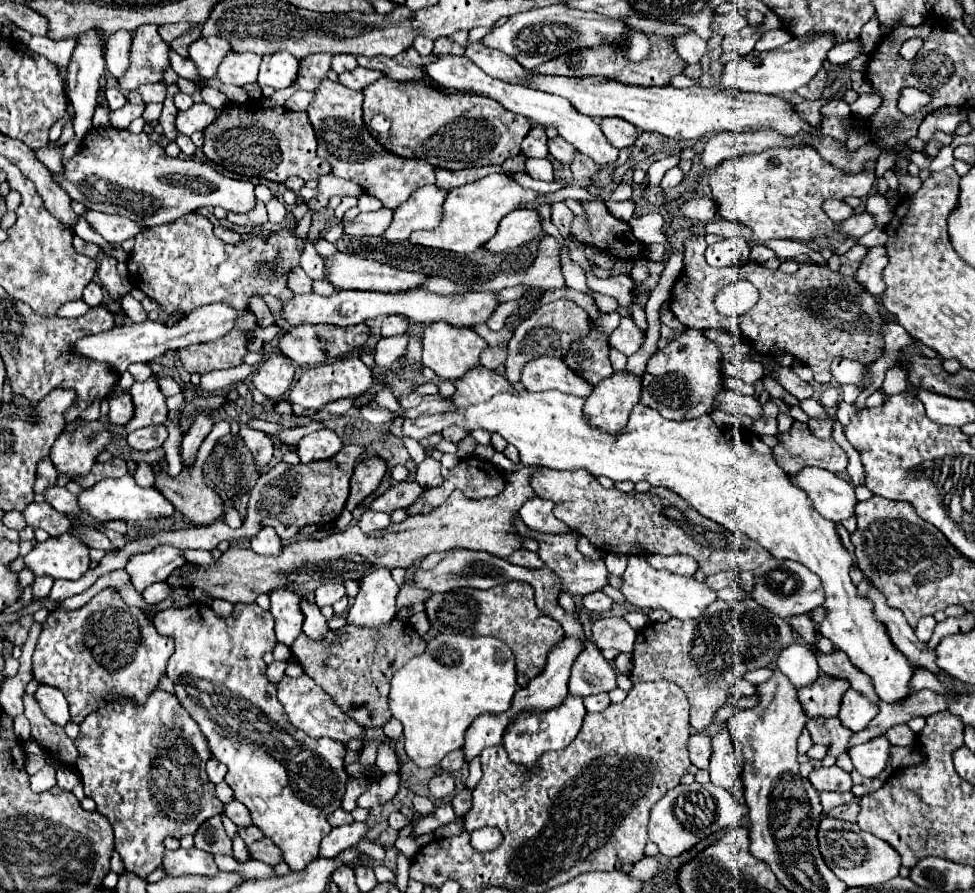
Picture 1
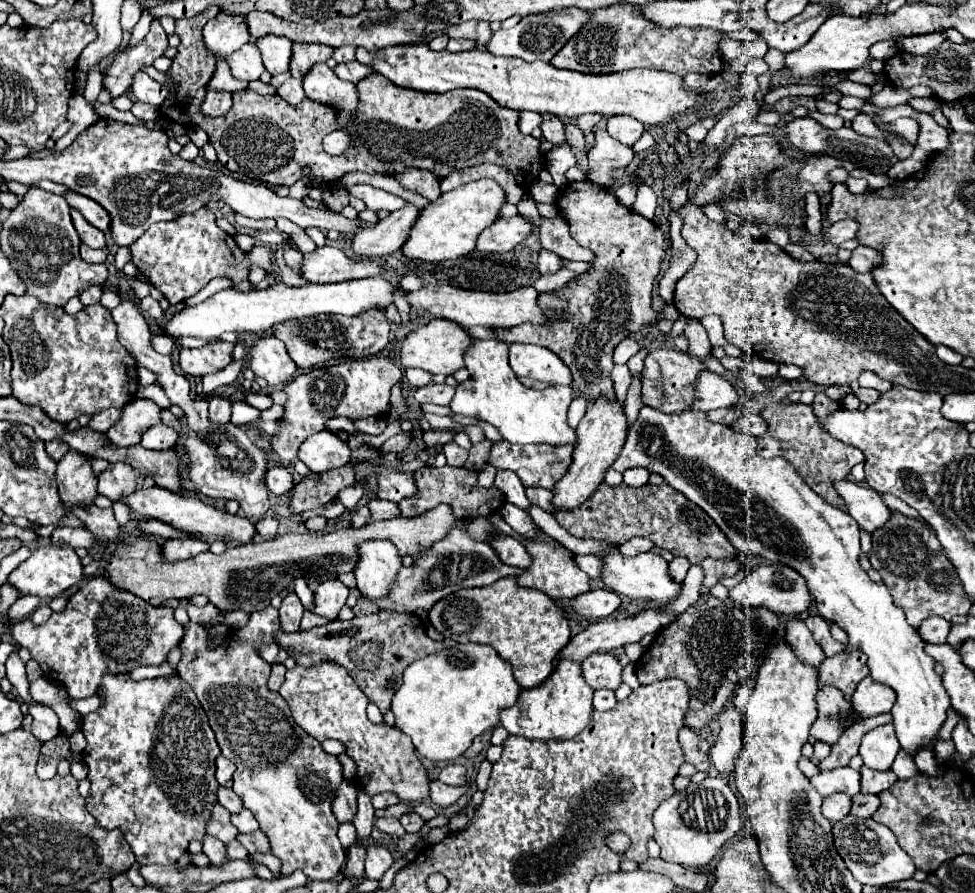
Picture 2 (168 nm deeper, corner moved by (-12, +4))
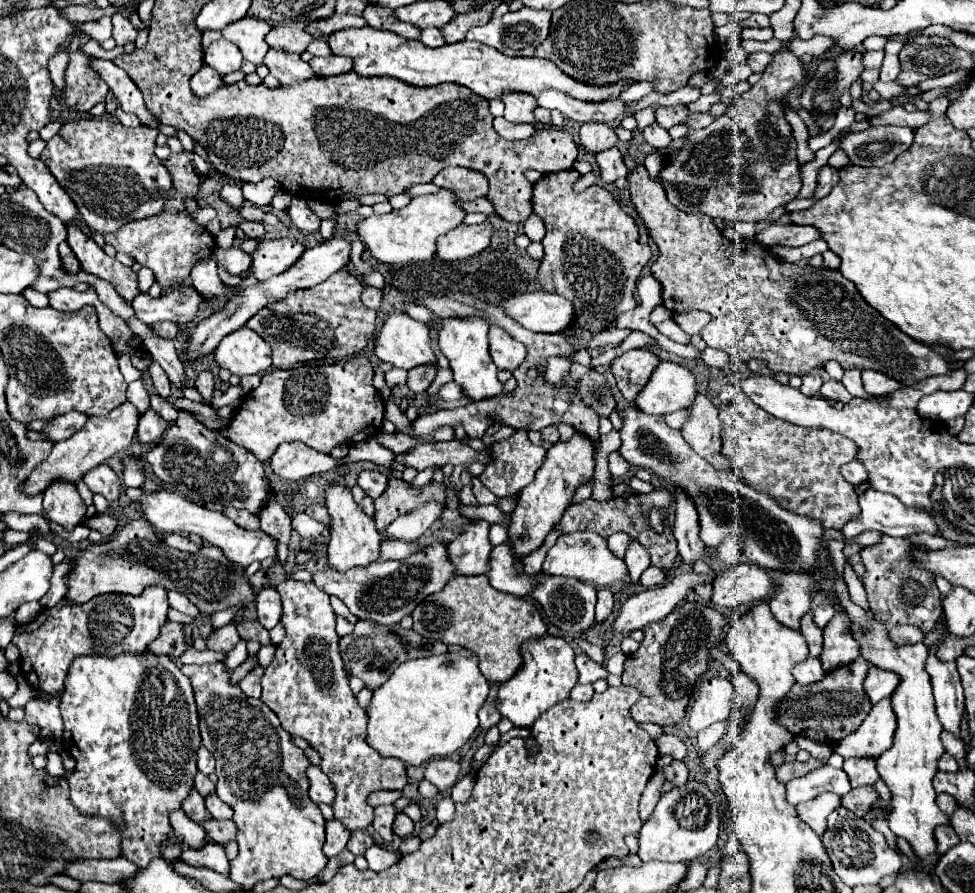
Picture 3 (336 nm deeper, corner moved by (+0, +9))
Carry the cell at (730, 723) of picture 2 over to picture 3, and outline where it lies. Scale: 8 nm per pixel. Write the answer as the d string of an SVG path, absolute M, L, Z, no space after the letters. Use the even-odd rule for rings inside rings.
M720 676L702 678L696 700L694 700L694 704L690 708L690 716L688 716L690 728L700 732L700 730L708 728L710 724L728 718L732 694L734 694L734 690L732 690L730 680L724 680Z

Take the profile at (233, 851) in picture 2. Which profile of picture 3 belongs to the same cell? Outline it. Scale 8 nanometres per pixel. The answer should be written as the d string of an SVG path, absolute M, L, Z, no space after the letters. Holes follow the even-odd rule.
M206 842L206 846L200 850L192 850L192 848L184 850L180 858L184 862L190 862L190 864L202 866L202 868L210 868L210 870L220 872L220 874L228 874L228 870L230 870L224 846L214 844L214 842Z

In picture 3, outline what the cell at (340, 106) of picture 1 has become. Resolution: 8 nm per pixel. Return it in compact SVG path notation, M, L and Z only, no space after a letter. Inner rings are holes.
M274 48L268 50L264 64L270 68L270 74L276 76L280 80L280 84L284 84L284 86L292 86L296 82L310 80L316 76L314 70L310 68L310 64L304 62L298 54L290 54L290 52L274 50Z

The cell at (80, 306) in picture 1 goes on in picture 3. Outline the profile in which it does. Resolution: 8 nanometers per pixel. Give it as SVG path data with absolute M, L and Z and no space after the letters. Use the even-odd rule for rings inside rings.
M30 288L24 290L24 296L26 296L26 300L28 300L32 306L36 306L36 308L44 308L44 306L50 304L46 294L38 294L36 290L30 290Z

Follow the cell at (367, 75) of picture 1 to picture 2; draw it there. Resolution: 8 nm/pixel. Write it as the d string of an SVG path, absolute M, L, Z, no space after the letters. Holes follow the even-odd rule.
M350 61L350 63L338 63L334 67L334 73L344 79L344 81L350 81L350 83L358 83L360 79L368 77L372 73L372 69L368 65L362 65L362 63L356 63L356 61Z

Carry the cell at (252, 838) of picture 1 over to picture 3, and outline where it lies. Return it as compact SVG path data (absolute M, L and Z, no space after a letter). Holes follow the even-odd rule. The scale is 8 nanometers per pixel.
M216 794L206 796L206 808L212 814L212 818L216 818L216 820L230 820L234 816L232 808L226 802L222 802Z

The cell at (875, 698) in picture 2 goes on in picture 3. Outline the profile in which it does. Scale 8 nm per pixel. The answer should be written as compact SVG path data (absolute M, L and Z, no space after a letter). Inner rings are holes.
M870 666L868 676L864 680L864 690L866 690L866 694L868 694L868 698L870 698L872 704L888 698L896 686L898 686L896 674Z

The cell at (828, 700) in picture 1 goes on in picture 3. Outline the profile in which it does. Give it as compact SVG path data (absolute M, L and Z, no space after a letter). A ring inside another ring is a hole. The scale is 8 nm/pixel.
M836 612L834 618L824 628L824 646L820 654L820 662L824 672L830 674L840 666L848 666L860 656L858 642L852 638L848 618L842 612Z

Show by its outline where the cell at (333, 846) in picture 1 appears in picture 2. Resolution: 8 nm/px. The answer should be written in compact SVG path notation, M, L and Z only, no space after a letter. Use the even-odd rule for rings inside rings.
M382 817L382 819L378 819L378 829L382 833L392 835L392 837L402 837L406 833L404 827L400 825L400 821L396 817Z

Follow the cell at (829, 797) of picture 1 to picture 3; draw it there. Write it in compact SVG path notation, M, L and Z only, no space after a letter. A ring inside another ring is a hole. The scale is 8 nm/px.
M824 792L824 794L820 794L820 796L816 796L816 798L808 800L808 802L798 804L796 810L798 810L798 816L800 816L808 826L812 826L818 836L822 836L824 830L826 830L826 818L828 818L828 814L830 814L832 810L836 810L836 808L840 806L840 800L842 800L842 798L840 798L838 794Z

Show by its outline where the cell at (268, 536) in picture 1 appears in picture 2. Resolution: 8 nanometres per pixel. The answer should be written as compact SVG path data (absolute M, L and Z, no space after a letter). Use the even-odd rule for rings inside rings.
M264 517L264 519L256 521L254 527L256 527L256 533L262 535L264 539L274 539L276 531L278 531L278 521L274 517Z

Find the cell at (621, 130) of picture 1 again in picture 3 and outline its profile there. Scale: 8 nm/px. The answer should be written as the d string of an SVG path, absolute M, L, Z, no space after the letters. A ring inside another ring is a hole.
M586 122L580 128L580 142L588 152L600 152L618 144L618 134L612 126L602 122Z

